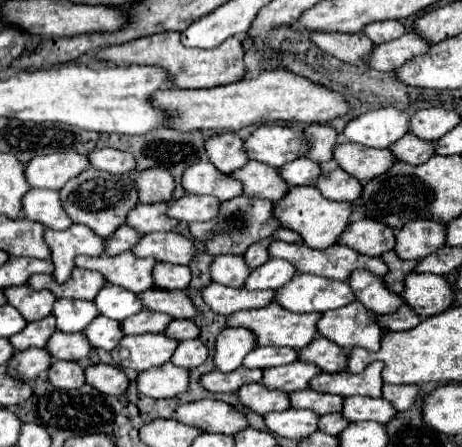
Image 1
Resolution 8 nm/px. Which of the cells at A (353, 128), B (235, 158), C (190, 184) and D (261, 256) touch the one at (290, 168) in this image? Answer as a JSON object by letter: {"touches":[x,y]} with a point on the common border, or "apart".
{"A":"apart","B":"apart","C":"apart","D":"apart"}

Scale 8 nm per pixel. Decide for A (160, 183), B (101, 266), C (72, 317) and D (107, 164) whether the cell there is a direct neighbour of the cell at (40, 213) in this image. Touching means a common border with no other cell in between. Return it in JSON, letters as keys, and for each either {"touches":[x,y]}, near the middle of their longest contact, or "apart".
{"A":"apart","B":"apart","C":"apart","D":"apart"}

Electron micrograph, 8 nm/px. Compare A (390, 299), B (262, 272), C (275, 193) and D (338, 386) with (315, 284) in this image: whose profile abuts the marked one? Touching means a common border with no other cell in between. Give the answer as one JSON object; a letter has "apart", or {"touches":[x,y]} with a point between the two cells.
{"A":{"touches":[350,289]},"B":{"touches":[287,281]},"C":"apart","D":"apart"}

